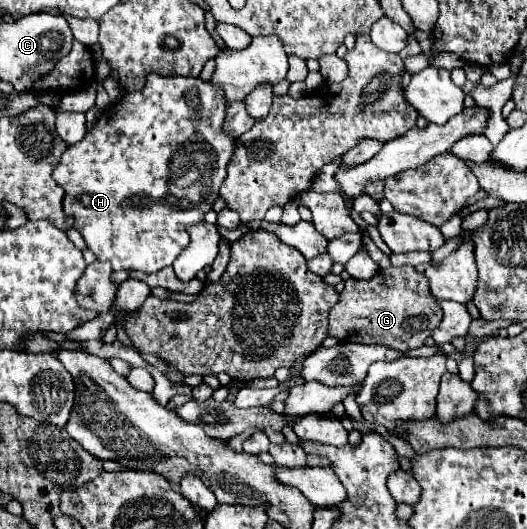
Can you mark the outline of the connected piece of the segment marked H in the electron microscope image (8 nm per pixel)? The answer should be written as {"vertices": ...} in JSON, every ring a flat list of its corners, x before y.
{"vertices":[[147,76,141,92,127,92,113,104,79,144,71,144,61,156,53,178,65,190,63,208,75,218,75,230,85,238,97,260,109,260,113,270,157,272,171,266,187,248,187,224,203,220,219,198,225,168,235,152,235,138,223,132,227,100,215,84,185,76]]}

